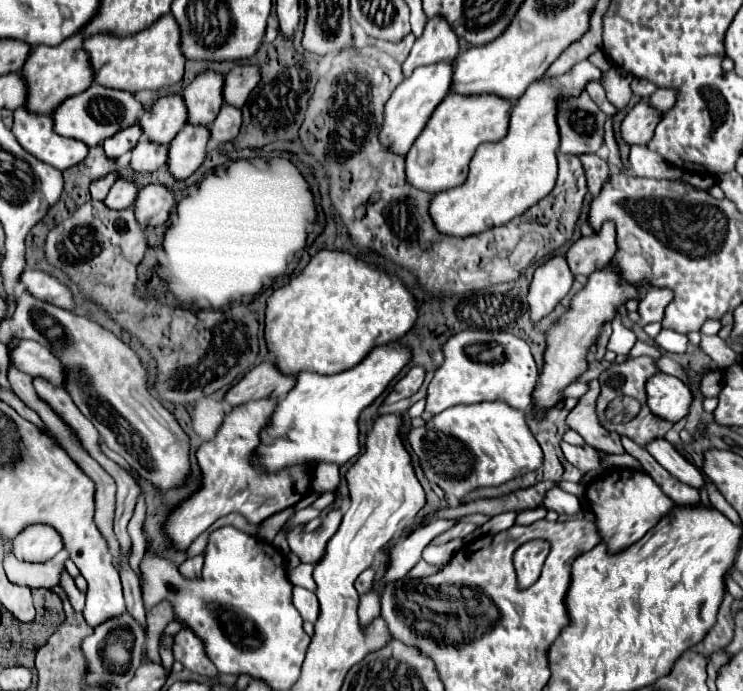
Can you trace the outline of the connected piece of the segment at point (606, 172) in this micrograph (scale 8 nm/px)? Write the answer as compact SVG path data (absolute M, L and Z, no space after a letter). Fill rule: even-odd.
M587 154L587 156L579 156L583 160L583 166L585 166L585 172L587 172L587 186L589 186L589 192L593 196L597 196L603 188L603 184L609 182L611 178L611 170L609 170L609 164L599 158L597 154Z

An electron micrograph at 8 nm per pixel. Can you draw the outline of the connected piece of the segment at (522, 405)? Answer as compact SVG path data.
M459 332L447 340L443 346L445 362L435 372L427 390L427 412L439 414L457 404L477 404L499 400L517 410L527 410L531 406L531 392L537 384L537 364L529 350L529 344L509 332Z

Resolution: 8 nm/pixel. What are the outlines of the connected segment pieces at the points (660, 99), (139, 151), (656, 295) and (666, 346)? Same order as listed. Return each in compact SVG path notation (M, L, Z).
M659 88L653 96L649 96L649 100L651 100L651 104L655 104L655 108L659 108L661 112L667 112L677 102L677 90L673 90L673 88Z
M141 138L139 144L133 148L133 158L131 158L131 168L137 172L151 172L167 162L167 146L151 142L149 138Z
M649 288L649 292L639 300L641 324L661 322L665 308L671 304L673 292L669 288Z
M661 330L659 336L655 338L655 342L657 342L663 350L667 350L667 352L685 352L687 346L689 346L685 334L671 332L671 330Z

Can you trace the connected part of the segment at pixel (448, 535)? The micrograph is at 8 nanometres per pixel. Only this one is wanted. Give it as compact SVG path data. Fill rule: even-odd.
M467 515L461 518L467 518L467 520L461 520L459 518L457 523L447 530L445 533L437 536L431 543L432 544L444 544L455 538L465 538L469 534L473 533L478 527L477 525L468 522L468 517L471 515Z

